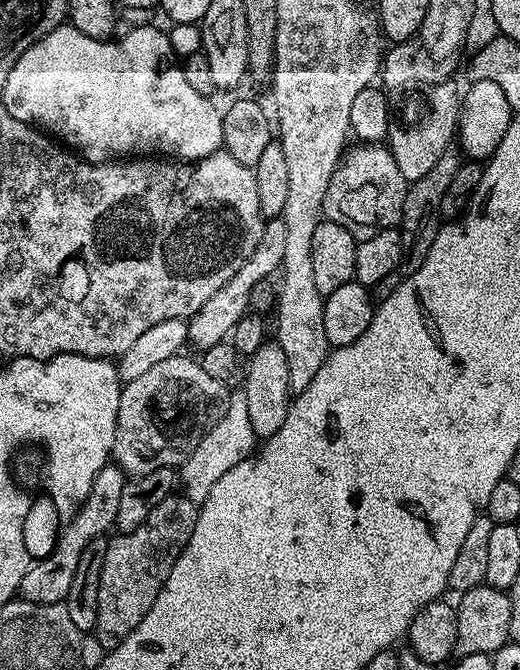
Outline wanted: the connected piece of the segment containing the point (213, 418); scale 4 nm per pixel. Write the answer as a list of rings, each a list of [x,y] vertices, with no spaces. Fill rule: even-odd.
[[[187,354],[165,358],[163,362],[156,363],[148,373],[141,374],[139,378],[127,381],[127,383],[121,387],[120,401],[118,402],[118,422],[116,423],[116,429],[114,430],[114,444],[112,446],[111,459],[122,471],[124,471],[124,473],[132,478],[150,474],[150,470],[158,470],[159,468],[176,468],[184,463],[184,459],[191,454],[194,450],[194,446],[198,446],[198,442],[202,442],[202,438],[214,427],[214,425],[216,425],[218,418],[222,414],[226,414],[229,395],[230,389],[228,389],[228,387],[222,382],[217,382],[212,375],[206,374],[206,370],[200,365],[199,359],[193,358],[193,360],[191,360]]]

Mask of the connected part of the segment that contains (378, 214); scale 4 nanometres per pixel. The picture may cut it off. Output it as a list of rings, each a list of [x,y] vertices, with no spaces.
[[[375,143],[358,147],[353,152],[345,151],[330,178],[323,219],[338,222],[338,226],[346,226],[353,236],[363,238],[383,228],[395,228],[403,221],[409,181],[402,178],[402,170],[398,170],[398,162],[394,162],[391,153],[380,150]]]

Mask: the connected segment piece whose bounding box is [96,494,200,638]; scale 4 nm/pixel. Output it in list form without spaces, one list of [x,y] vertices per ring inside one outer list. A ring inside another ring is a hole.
[[[173,494],[162,498],[162,502],[158,502],[150,514],[146,514],[146,522],[142,522],[138,530],[122,532],[109,539],[106,558],[102,563],[101,581],[98,582],[96,622],[97,629],[105,637],[119,638],[130,634],[130,630],[134,630],[134,626],[146,618],[174,562],[190,542],[190,534],[199,513],[199,507],[190,502],[190,498],[183,494]]]

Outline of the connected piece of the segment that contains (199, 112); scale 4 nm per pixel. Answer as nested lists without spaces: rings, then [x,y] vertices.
[[[61,26],[55,28],[53,32],[48,32],[38,42],[34,42],[34,46],[30,46],[30,50],[26,50],[26,54],[18,58],[18,62],[14,62],[14,70],[10,70],[10,78],[6,78],[6,90],[2,93],[2,106],[10,110],[14,118],[51,134],[57,141],[63,142],[69,149],[75,150],[83,159],[89,160],[92,164],[107,164],[117,158],[131,157],[133,154],[159,154],[161,157],[171,158],[176,162],[191,162],[221,151],[224,143],[221,109],[219,107],[216,109],[211,104],[213,101],[209,97],[198,94],[198,90],[191,88],[190,82],[186,82],[183,67],[167,68],[164,65],[174,60],[167,31],[159,32],[156,26],[149,26],[147,28],[128,28],[125,33],[117,44],[110,44],[112,42],[87,37],[86,34],[80,33],[78,29],[71,26]]]

